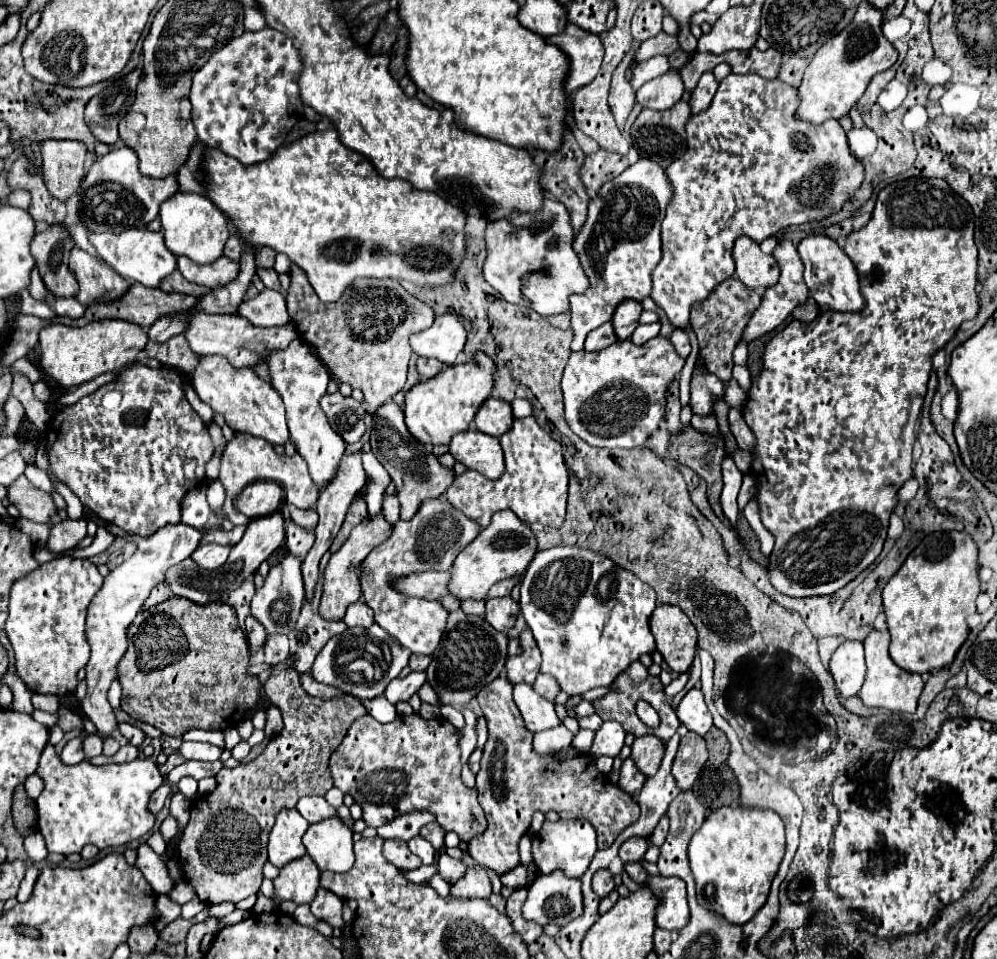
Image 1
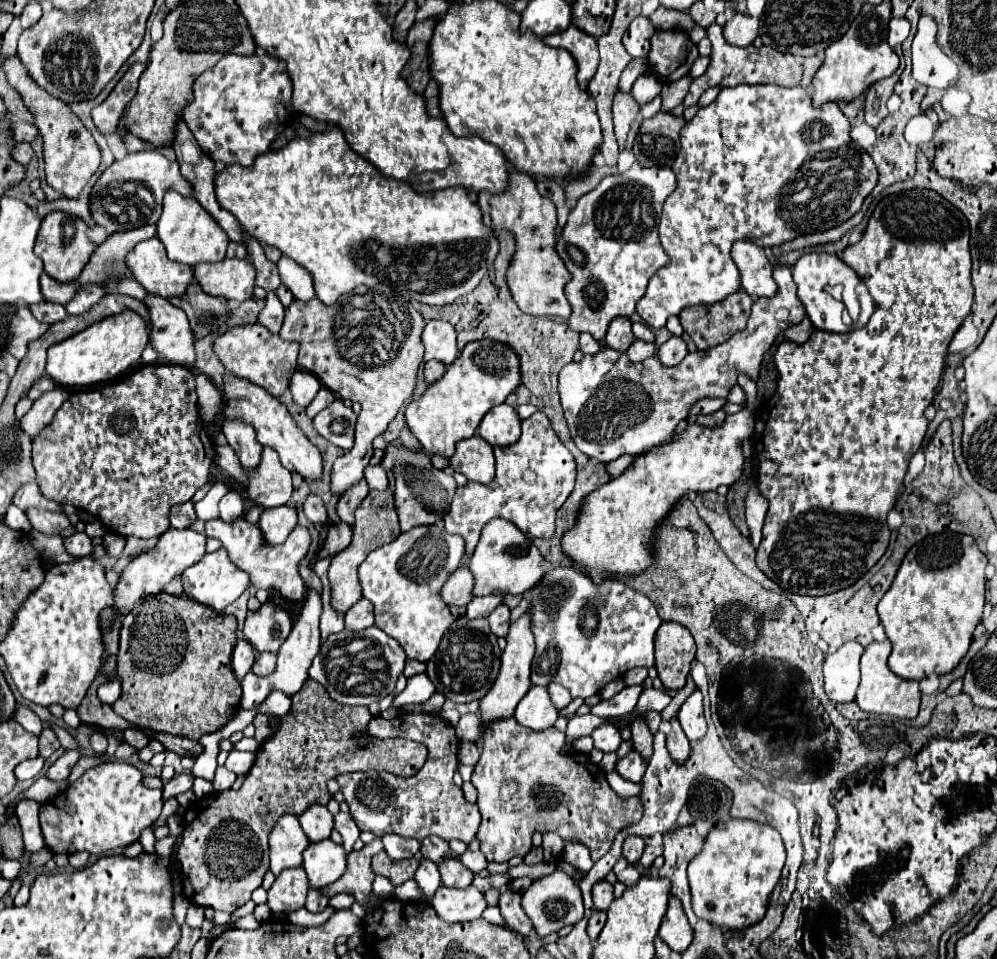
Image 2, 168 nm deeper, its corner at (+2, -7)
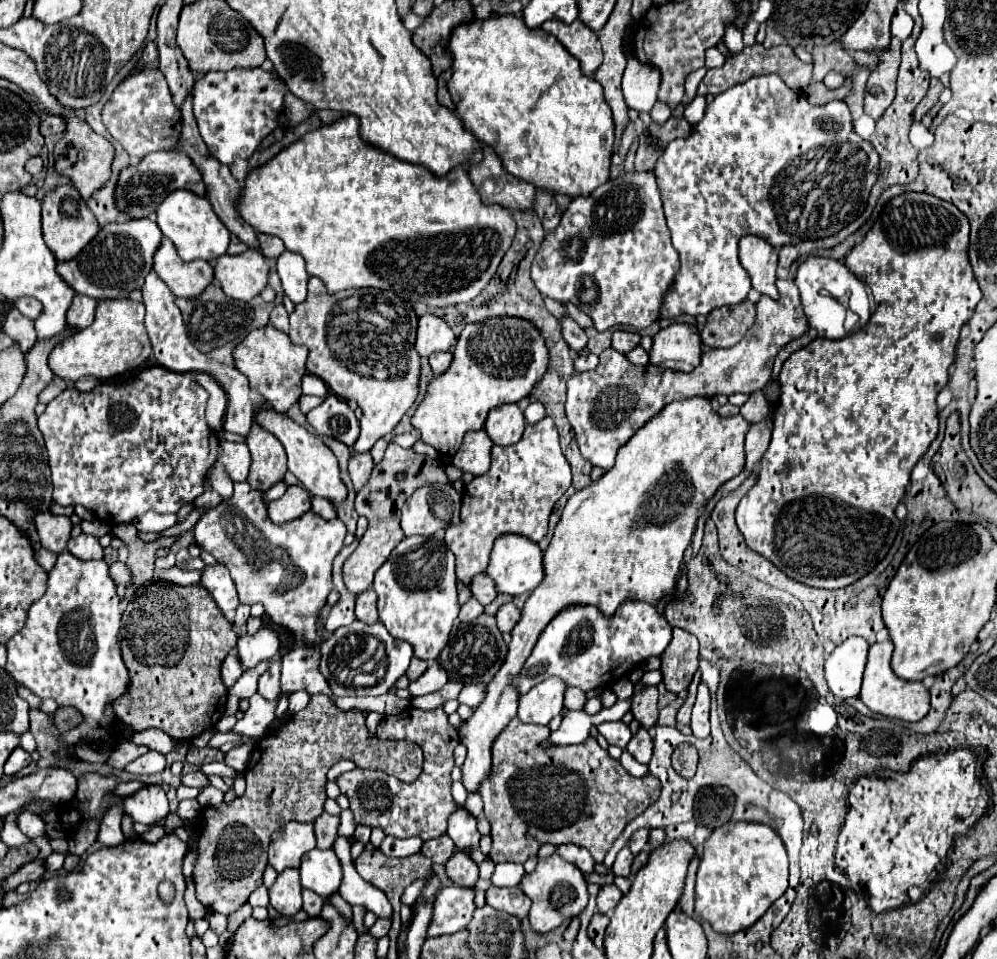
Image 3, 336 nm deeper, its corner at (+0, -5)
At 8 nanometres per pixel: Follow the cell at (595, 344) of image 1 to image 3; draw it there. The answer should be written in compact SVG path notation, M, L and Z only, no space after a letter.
M561 318L561 326L563 326L563 338L571 346L571 350L581 352L583 348L587 348L587 334L581 326L577 326L573 318Z

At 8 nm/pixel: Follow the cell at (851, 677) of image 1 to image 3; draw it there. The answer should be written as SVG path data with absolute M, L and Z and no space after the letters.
M853 636L839 644L825 660L825 678L829 690L837 698L847 700L859 694L861 676L867 662L867 650L869 644L863 638Z

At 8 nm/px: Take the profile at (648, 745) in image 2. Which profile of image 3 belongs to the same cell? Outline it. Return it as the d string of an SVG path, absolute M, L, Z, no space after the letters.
M649 686L645 688L641 694L635 694L633 704L631 704L631 712L635 716L635 720L641 724L641 728L651 730L657 724L657 688Z

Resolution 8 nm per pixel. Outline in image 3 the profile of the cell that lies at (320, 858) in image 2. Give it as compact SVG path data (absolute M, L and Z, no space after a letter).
M313 848L309 854L305 854L299 872L303 888L309 888L323 898L337 892L343 878L337 854L333 854L333 850L321 848Z

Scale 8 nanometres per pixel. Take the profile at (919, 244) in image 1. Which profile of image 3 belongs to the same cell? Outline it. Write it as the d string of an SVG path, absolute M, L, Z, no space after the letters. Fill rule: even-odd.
M903 192L895 198L891 198L883 206L877 222L867 232L863 242L857 244L845 258L845 266L857 278L867 282L869 288L873 290L877 310L871 314L871 320L865 324L863 332L857 330L841 340L815 338L813 342L809 342L805 348L799 348L783 362L783 368L779 374L781 398L779 398L779 404L773 414L773 438L771 438L767 452L761 458L759 478L757 478L755 486L747 492L747 496L739 502L735 518L737 518L737 526L739 526L747 546L751 550L755 550L757 554L769 558L769 562L773 562L789 578L793 578L805 586L811 586L811 588L825 588L825 590L845 588L845 586L857 582L859 578L863 578L865 574L869 574L885 558L887 550L891 548L891 544L897 536L897 530L899 530L899 520L895 518L893 510L905 494L913 466L927 452L929 444L937 436L939 422L937 422L935 400L937 400L939 390L949 380L947 368L951 366L951 362L955 358L959 330L971 318L977 302L981 300L981 290L979 290L979 284L969 266L967 250L969 250L969 220L951 202L939 200L937 196L931 196L925 192ZM823 498L831 498L831 500L837 500L847 506L823 506Z

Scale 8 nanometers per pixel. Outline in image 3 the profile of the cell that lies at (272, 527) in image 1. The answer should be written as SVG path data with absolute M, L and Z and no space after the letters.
M289 486L287 492L283 494L283 498L279 498L277 502L271 502L267 506L267 514L273 524L285 524L293 518L299 518L309 508L311 508L309 492L301 486Z

